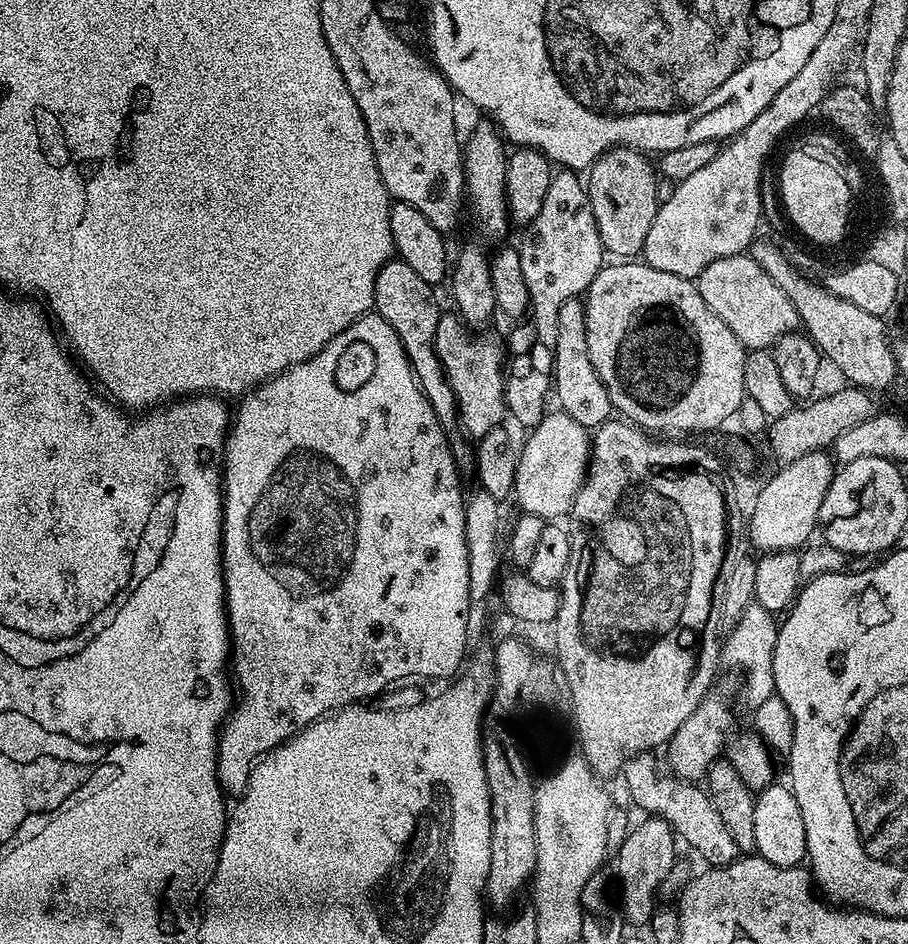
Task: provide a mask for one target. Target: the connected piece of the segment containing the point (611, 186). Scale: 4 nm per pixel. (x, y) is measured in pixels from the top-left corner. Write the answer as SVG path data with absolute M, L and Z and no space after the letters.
M617 146L604 152L586 174L588 201L605 251L618 258L632 258L643 251L646 234L658 212L657 175L639 149Z

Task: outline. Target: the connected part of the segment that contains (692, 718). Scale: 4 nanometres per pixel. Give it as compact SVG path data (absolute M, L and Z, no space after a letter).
M715 694L705 696L694 712L678 726L678 730L666 745L666 751L668 751L669 764L667 767L675 775L679 776L681 780L689 782L699 781L708 771L710 765L720 757L723 757L725 752L727 759L733 764L734 770L741 776L742 782L751 790L767 788L774 780L774 776L772 776L772 758L774 756L768 744L756 734L751 734L751 736L736 736L736 716L732 713L731 706L722 697L715 696Z

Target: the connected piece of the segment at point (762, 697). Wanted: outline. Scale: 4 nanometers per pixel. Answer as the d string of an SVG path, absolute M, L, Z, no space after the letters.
M749 604L747 610L738 618L736 624L731 625L729 634L723 641L720 650L720 659L723 667L737 668L744 675L744 685L740 688L740 700L748 707L755 710L765 702L766 698L774 695L774 646L776 645L776 633L778 620L773 613L768 612L760 604Z

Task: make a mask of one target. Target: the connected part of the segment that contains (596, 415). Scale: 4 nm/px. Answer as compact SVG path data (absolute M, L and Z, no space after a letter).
M580 298L562 302L558 314L558 330L554 337L554 400L555 396L560 403L557 404L559 411L574 418L587 430L608 423L614 412L610 394L606 394L606 386L602 386L602 378L598 378L586 350L586 318L584 301Z

